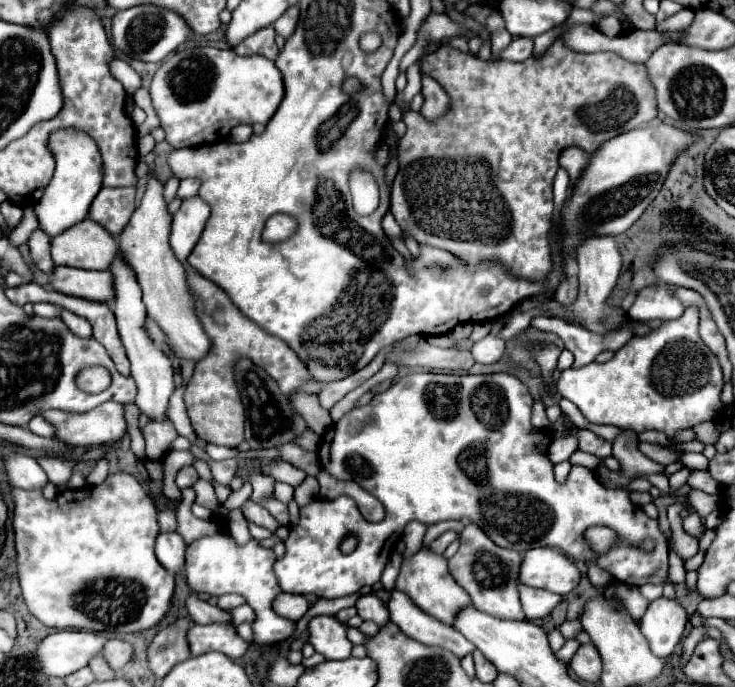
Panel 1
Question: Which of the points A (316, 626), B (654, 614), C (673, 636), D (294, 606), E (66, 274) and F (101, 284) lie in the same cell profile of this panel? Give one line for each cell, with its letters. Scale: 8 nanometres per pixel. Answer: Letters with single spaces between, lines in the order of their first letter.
A
B C
D
E F

